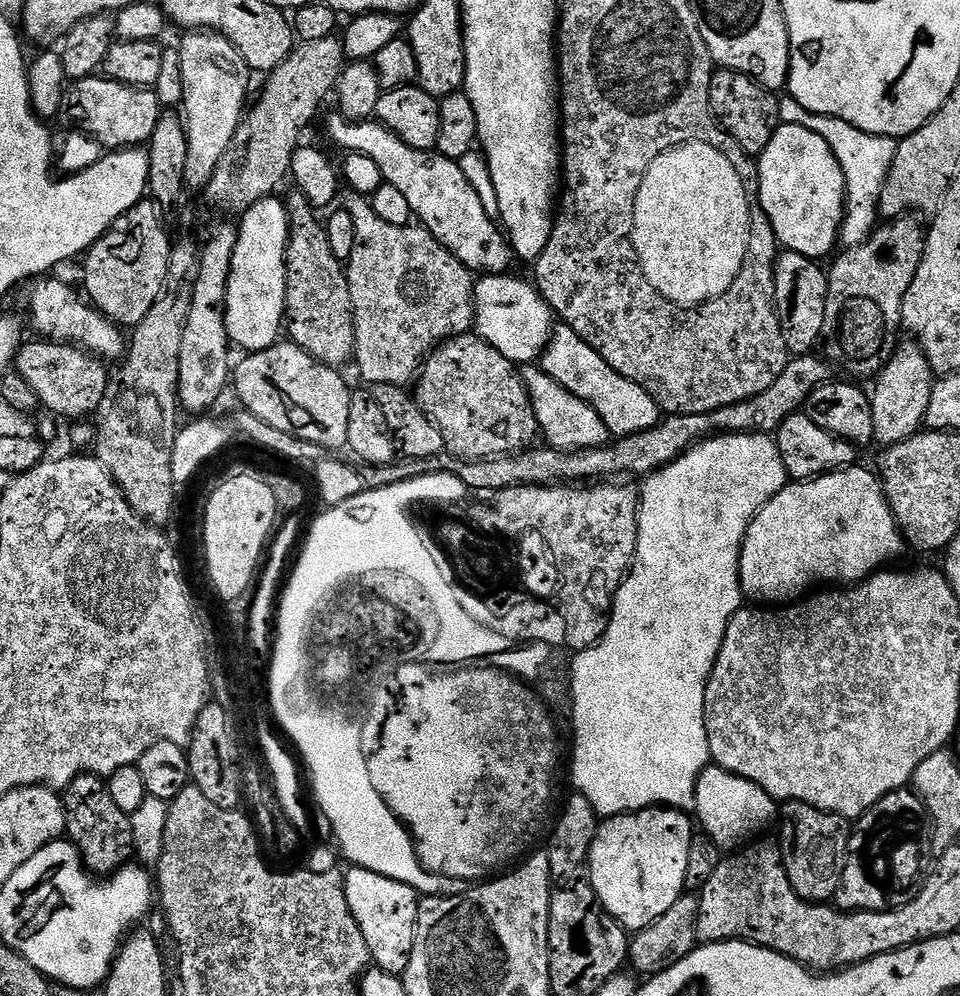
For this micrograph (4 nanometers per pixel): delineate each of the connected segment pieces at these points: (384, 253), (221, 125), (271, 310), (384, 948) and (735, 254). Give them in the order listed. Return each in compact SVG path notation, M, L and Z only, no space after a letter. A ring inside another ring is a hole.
M349 191L342 208L354 218L354 254L346 262L350 302L354 310L354 365L368 386L399 384L408 386L417 379L425 360L446 340L466 336L476 323L476 289L473 273L446 250L423 226L390 226L382 222L367 195Z
M192 30L181 44L178 51L182 58L182 116L184 129L188 133L189 154L186 159L185 182L189 189L207 189L213 174L218 170L218 162L234 142L234 134L238 134L241 124L244 123L248 100L248 87L252 84L254 73L248 63L238 54L238 50L225 36L207 30Z
M283 199L260 200L243 213L238 224L236 237L236 263L228 283L228 307L225 308L228 338L233 345L244 348L245 353L261 352L277 343L282 336L285 323L284 303L286 302L286 250L288 249L288 209Z
M352 866L349 869L344 872L346 902L362 930L362 938L366 938L369 957L375 967L382 971L403 974L408 965L408 955L414 946L421 897L415 888L394 878L386 878L365 868Z
M684 147L675 149L653 163L642 189L635 212L634 226L632 227L632 244L635 246L636 257L642 266L643 276L650 286L658 291L660 296L666 298L672 304L679 304L681 307L695 307L705 304L706 301L717 300L734 284L742 266L745 264L746 250L749 248L749 236L752 229L752 198L746 194L746 188L737 179L733 167L713 148Z

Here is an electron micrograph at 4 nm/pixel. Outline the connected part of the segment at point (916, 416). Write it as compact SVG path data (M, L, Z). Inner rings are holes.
M901 343L891 360L880 369L875 377L876 389L871 389L870 399L874 414L874 434L884 446L902 442L915 436L925 427L926 410L930 406L930 394L934 383L934 373L928 364L924 349L919 343Z

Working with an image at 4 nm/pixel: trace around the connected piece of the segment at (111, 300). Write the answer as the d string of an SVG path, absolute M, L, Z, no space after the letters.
M145 198L118 217L83 257L83 291L92 307L117 326L128 330L135 328L146 314L150 314L150 306L154 306L162 294L174 243L164 223L165 217L156 204Z

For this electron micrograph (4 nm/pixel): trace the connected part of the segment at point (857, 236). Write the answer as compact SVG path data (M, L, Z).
M791 98L780 100L780 123L806 126L806 130L814 130L814 134L822 134L822 138L826 138L830 150L834 150L834 158L838 158L838 166L842 166L842 174L844 175L845 218L844 221L840 223L839 243L841 245L844 244L843 247L845 249L857 248L859 244L865 244L865 242L872 237L872 233L875 232L878 227L880 195L882 194L882 186L888 177L890 166L894 162L897 141L890 136L879 136L878 134L863 132L854 126L850 126L850 122L839 120L833 116L819 116L813 112L808 112L806 106L802 106L797 100Z

